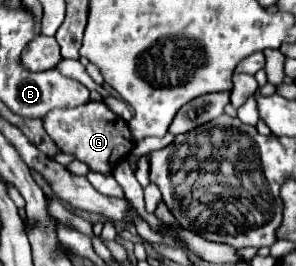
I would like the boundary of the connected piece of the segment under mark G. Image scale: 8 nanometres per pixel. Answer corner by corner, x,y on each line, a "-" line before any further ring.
88,102
70,110
52,110
44,118
44,128
62,152
74,154
96,172
112,172
118,160
122,160
134,148
126,122
116,116
104,102

